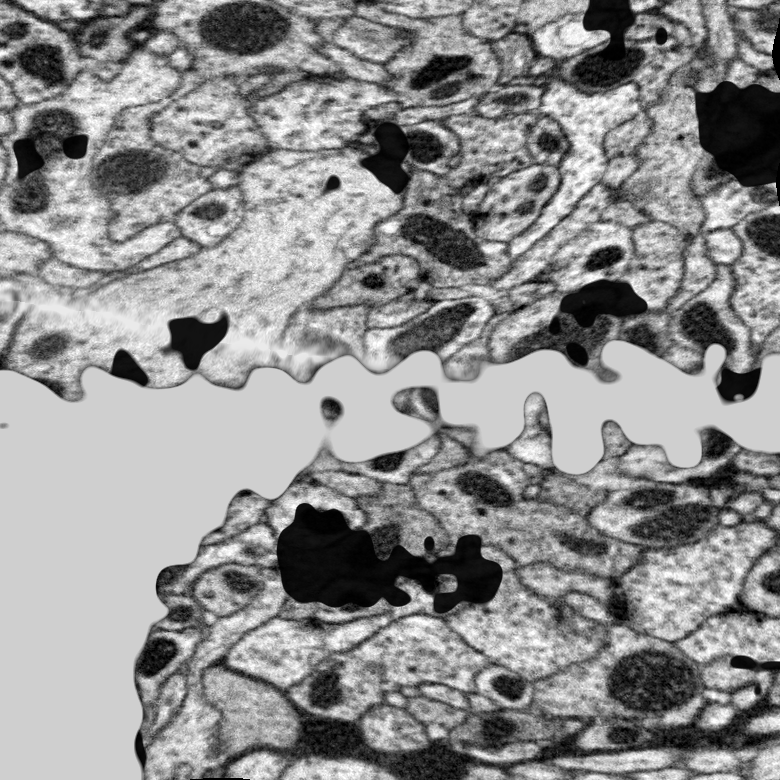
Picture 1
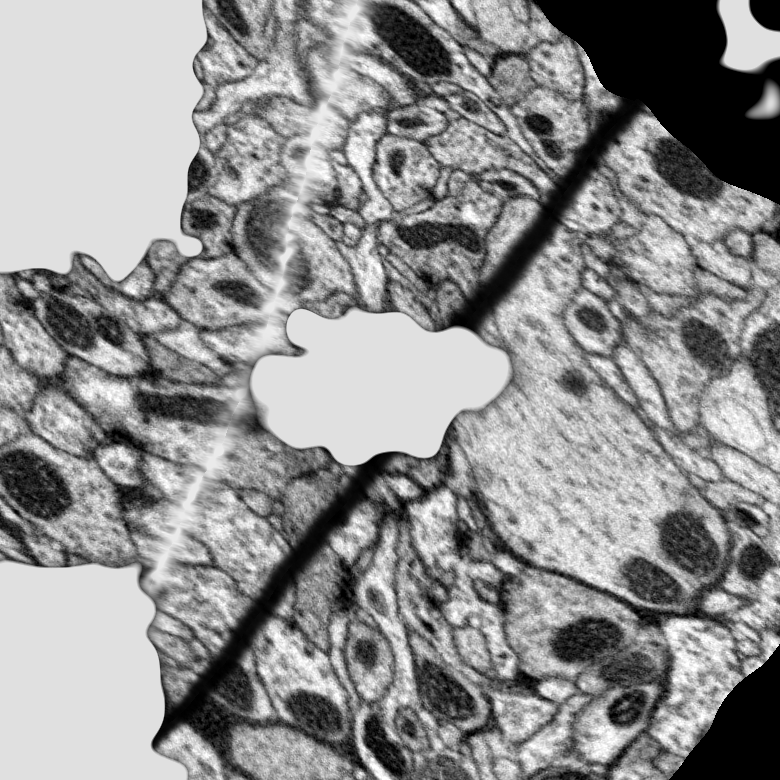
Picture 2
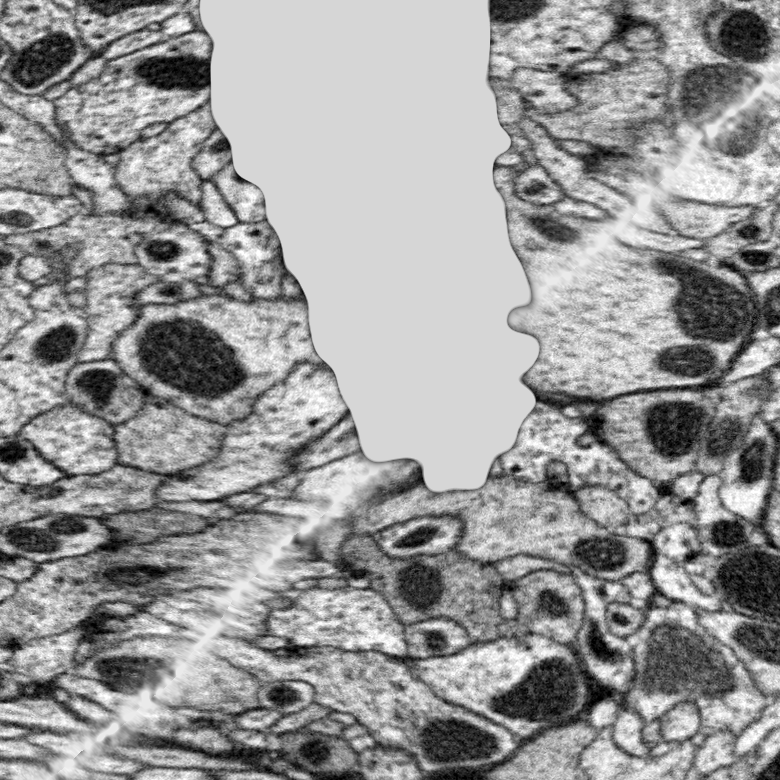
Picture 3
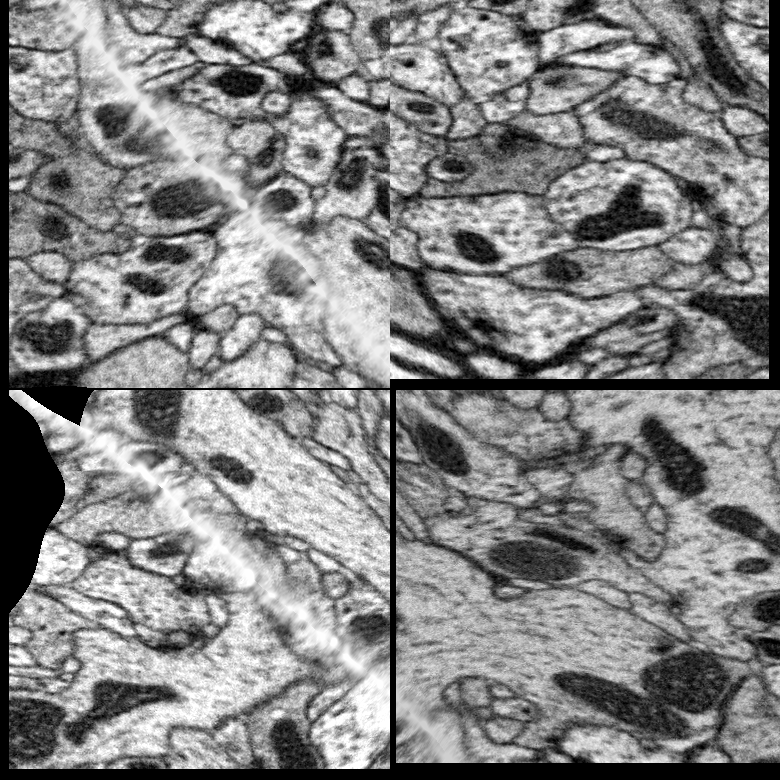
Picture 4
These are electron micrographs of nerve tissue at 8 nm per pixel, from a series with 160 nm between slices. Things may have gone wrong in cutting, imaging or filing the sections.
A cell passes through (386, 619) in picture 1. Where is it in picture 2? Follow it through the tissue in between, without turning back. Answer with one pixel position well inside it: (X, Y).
(297, 678)

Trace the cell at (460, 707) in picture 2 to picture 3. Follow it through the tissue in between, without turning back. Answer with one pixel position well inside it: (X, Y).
(501, 517)

